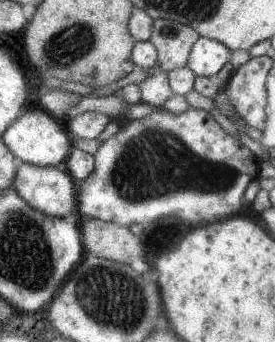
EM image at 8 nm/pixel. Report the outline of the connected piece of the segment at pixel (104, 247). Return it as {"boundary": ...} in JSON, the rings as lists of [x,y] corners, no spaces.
{"boundary":[[[82,218],[80,229],[87,253],[93,252],[97,256],[127,264],[145,254],[139,236],[133,234],[128,225]]]}

